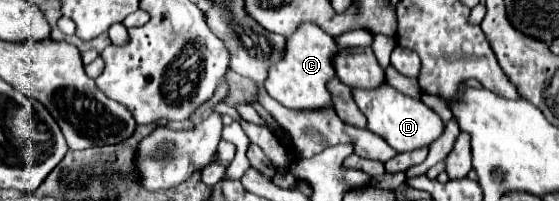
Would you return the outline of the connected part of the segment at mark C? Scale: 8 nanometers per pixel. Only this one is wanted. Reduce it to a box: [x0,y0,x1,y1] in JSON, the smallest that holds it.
[264,23,338,109]

